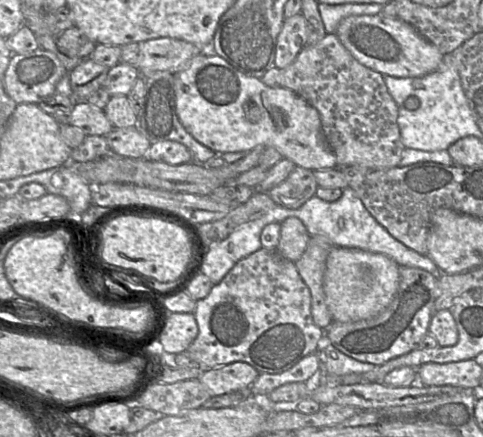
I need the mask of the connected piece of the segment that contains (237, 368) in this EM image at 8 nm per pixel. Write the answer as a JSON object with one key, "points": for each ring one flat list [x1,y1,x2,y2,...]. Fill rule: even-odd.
{"points":[[236,361,202,370,198,379,209,389,211,396,217,396,250,387,259,374,250,364]]}

